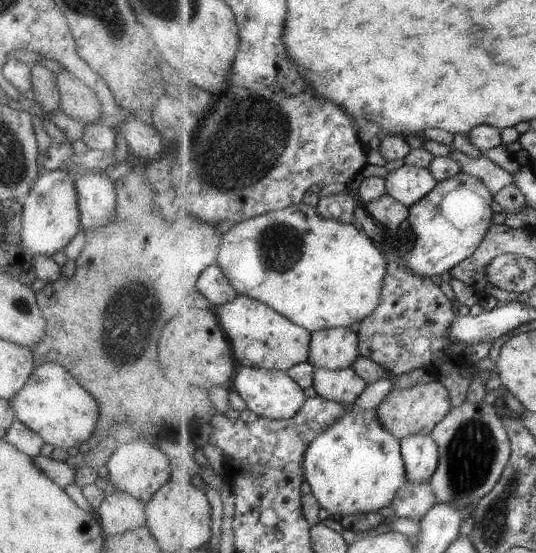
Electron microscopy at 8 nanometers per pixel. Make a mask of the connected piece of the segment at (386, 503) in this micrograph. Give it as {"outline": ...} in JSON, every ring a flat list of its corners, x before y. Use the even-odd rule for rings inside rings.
{"outline":[[377,407,362,413,349,410,337,423,321,432,307,448,304,459,306,481,319,505,333,515,337,513,342,517,366,514,390,507,395,496,408,482,406,463,402,456,402,442,382,426,376,409]]}

